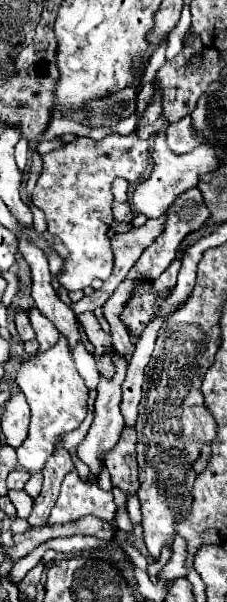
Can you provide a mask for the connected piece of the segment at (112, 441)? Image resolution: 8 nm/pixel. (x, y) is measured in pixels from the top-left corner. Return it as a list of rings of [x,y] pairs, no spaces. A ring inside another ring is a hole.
[[[114,355],[114,361],[116,361],[116,375],[110,381],[104,379],[104,377],[100,377],[98,397],[96,397],[96,405],[94,405],[96,407],[94,421],[92,421],[92,427],[90,427],[88,435],[78,445],[78,457],[90,469],[90,475],[88,475],[86,481],[96,481],[98,479],[98,475],[102,471],[104,457],[108,455],[108,451],[112,451],[112,447],[116,445],[116,439],[120,439],[120,431],[124,429],[124,421],[122,421],[122,415],[120,415],[120,407],[118,405],[120,405],[120,385],[122,385],[124,375],[126,375],[126,363],[118,355]]]

